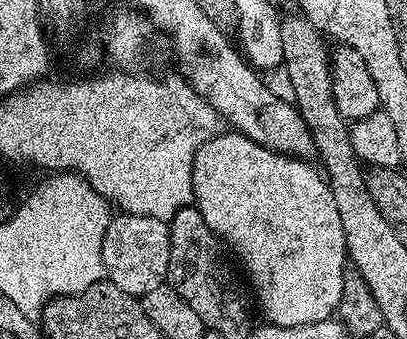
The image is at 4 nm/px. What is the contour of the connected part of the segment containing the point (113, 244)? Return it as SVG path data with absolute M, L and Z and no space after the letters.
M112 215L101 246L106 279L111 280L113 286L121 286L125 294L136 298L142 298L149 294L149 290L165 283L170 253L168 221L153 216Z

